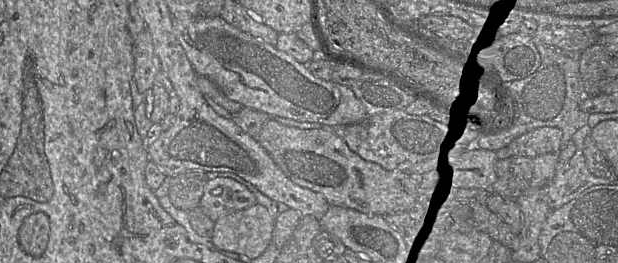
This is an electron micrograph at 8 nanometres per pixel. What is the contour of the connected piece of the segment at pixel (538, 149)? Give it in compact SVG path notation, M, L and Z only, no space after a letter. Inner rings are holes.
M555 127L535 128L517 138L509 145L496 151L498 159L523 156L534 159L547 153L559 153L562 132Z

